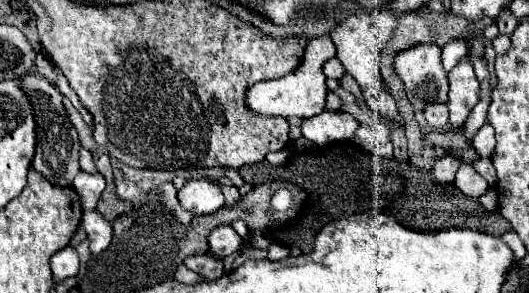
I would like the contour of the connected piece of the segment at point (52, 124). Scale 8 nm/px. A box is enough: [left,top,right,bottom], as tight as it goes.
[19,74,81,188]

